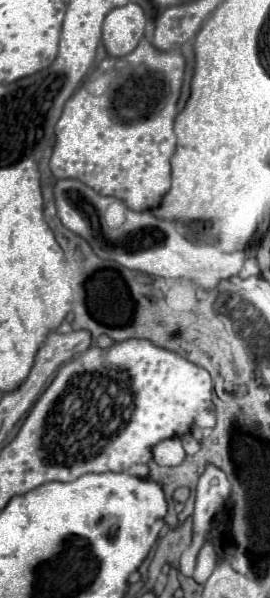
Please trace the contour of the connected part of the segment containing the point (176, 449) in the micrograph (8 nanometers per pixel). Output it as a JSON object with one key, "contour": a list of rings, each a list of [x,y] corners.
{"contour":[[[177,437],[165,439],[153,447],[153,461],[157,465],[175,467],[175,465],[181,465],[183,459],[185,459],[185,451],[183,451],[183,445]]]}

